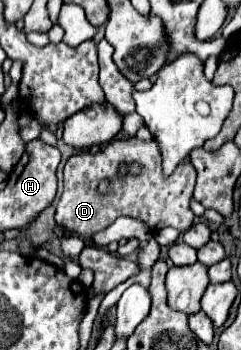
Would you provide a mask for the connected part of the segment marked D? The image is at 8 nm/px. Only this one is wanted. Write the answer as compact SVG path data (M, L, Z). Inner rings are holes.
M135 137L111 141L95 155L85 151L73 155L65 163L65 189L57 203L55 221L61 229L71 231L83 239L91 239L95 233L105 231L121 215L133 215L135 219L145 221L153 233L163 227L187 231L195 219L193 211L189 209L193 185L195 185L195 169L189 161L179 165L179 169L175 169L171 177L167 179L163 177L159 169L159 149L155 141L139 141ZM121 161L127 165L131 161L139 161L143 165L143 171L137 177L127 175L125 181L119 181L117 167ZM103 177L111 179L111 187L105 195L99 195L97 185Z

